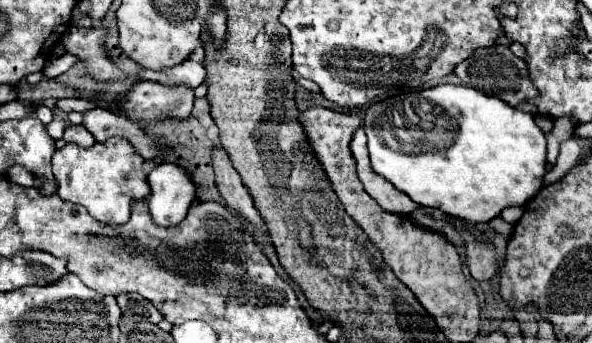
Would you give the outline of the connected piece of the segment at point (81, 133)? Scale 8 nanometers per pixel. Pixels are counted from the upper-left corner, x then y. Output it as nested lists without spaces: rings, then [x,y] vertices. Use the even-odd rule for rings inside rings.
[[[68,125],[66,131],[64,131],[64,141],[66,143],[76,143],[80,147],[92,147],[96,143],[92,133],[88,133],[84,125]]]

